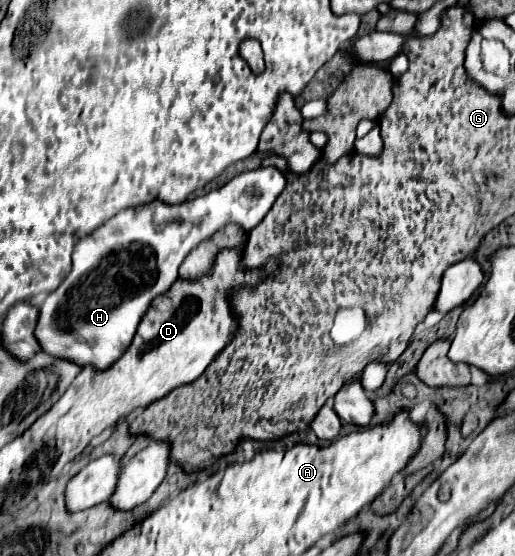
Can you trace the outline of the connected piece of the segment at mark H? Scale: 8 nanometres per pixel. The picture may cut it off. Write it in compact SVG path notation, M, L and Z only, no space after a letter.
M258 167L234 177L218 191L210 191L208 195L196 197L192 201L178 205L152 201L148 205L120 211L76 245L72 253L72 271L42 303L40 321L36 325L36 341L40 341L40 351L56 359L72 361L80 367L90 365L96 371L108 369L132 343L136 325L148 311L152 297L158 297L172 287L172 281L178 279L180 263L200 241L208 239L208 229L222 229L226 223L238 223L244 227L244 231L254 229L266 217L284 187L286 177L276 167Z

